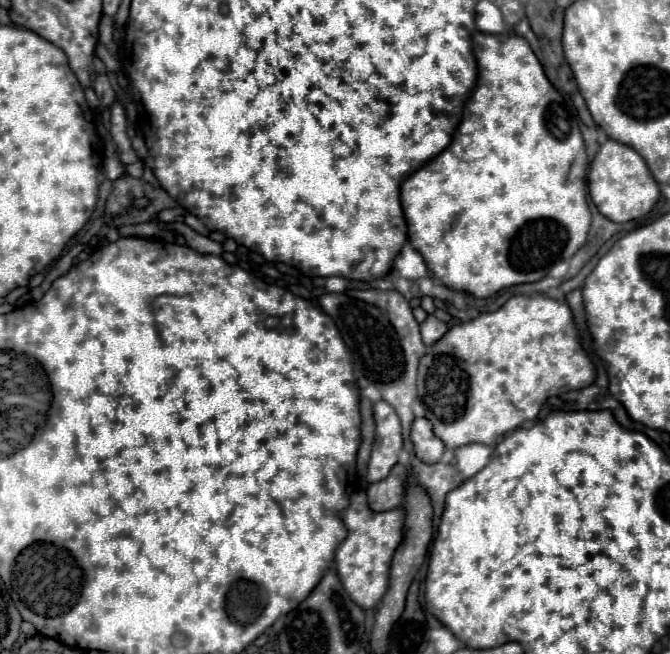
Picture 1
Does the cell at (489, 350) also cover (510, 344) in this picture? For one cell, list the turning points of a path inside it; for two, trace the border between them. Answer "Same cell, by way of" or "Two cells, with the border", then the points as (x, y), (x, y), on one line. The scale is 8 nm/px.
Same cell, by way of (500, 343)

